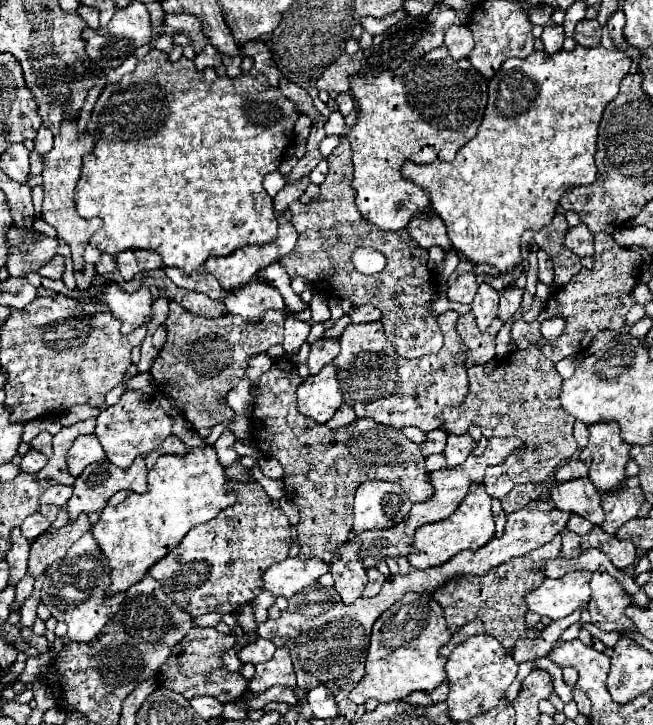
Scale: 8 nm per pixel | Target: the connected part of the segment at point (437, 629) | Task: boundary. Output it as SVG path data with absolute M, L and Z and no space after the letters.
M406 593L376 619L366 655L366 675L350 691L350 701L364 705L370 697L374 697L378 703L390 703L412 691L436 689L446 679L446 659L438 655L438 649L446 645L450 637L452 635L442 617L442 607L432 595Z

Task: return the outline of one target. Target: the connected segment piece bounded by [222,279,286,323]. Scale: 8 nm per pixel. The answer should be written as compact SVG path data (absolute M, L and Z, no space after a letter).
M252 279L250 283L234 291L232 297L222 301L230 313L236 313L242 319L248 319L248 323L258 323L264 311L268 309L274 309L274 311L286 309L280 293L266 283L258 283L258 279Z

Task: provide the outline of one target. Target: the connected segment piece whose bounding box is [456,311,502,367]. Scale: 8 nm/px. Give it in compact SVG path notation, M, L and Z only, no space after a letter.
M468 311L458 317L458 335L462 337L464 345L468 347L466 367L472 365L484 365L494 359L494 345L496 345L496 333L500 331L502 321L496 319L486 331L480 331L474 321L474 313Z

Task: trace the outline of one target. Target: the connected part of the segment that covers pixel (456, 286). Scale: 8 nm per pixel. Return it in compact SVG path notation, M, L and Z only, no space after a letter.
M464 273L464 275L458 275L458 279L448 287L446 299L448 301L458 301L458 303L472 303L476 289L478 289L476 275L474 273Z

